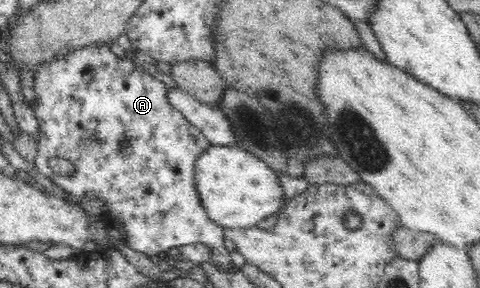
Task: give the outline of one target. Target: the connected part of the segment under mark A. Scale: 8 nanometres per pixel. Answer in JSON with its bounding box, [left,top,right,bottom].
[31,44,234,272]

